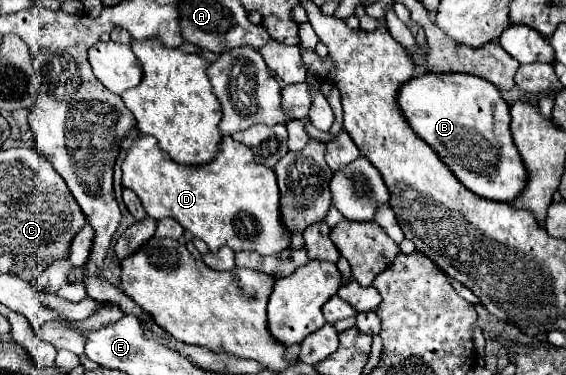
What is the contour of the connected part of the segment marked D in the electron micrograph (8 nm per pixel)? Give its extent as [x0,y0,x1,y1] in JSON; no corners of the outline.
[123,135,289,255]

